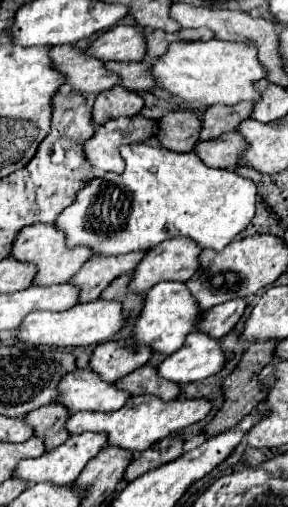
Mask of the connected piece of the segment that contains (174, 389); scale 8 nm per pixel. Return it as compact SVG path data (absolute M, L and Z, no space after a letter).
M140 367L130 375L116 381L118 387L130 391L130 395L158 395L164 401L172 401L180 395L180 383L172 383L158 375L156 367Z

